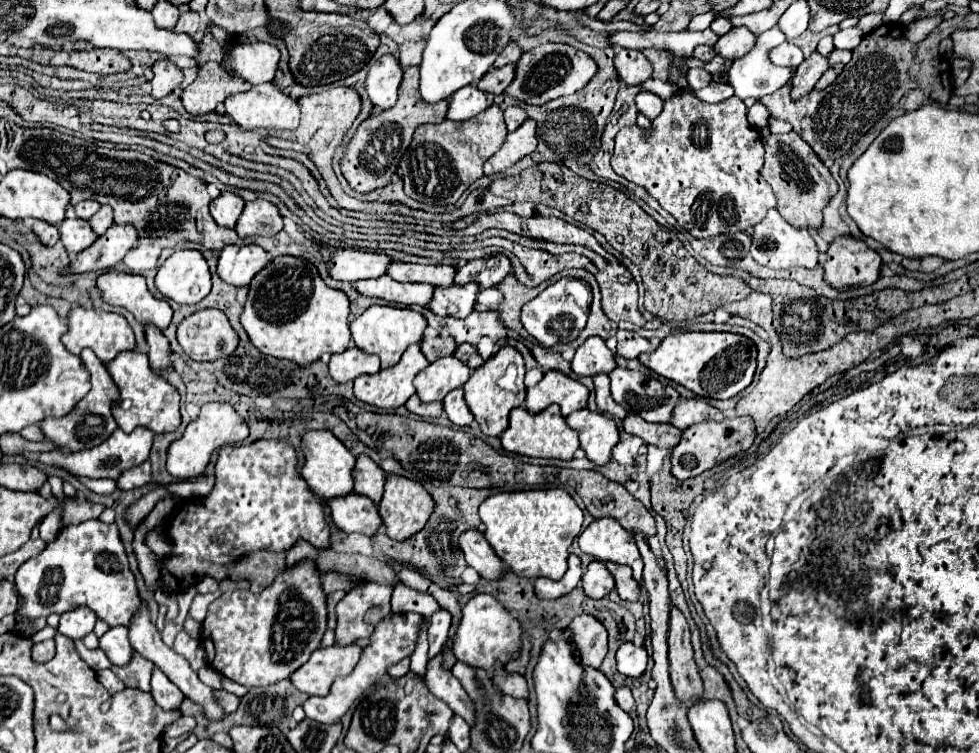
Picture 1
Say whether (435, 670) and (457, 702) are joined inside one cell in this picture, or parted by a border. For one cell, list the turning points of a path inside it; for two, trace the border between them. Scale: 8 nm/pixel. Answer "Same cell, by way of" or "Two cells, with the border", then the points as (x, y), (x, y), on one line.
Same cell, by way of (444, 688)

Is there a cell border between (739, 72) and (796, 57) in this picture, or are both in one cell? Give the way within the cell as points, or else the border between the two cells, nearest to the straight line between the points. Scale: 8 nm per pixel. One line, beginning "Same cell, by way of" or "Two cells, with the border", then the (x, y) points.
Two cells, with the border (786, 39), (785, 43), (782, 43), (781, 45), (774, 47), (769, 52), (768, 57), (774, 65), (790, 67), (794, 69)

